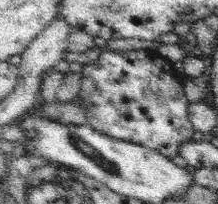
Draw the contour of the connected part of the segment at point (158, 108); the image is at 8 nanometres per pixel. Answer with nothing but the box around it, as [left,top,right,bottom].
[72,50,198,159]

